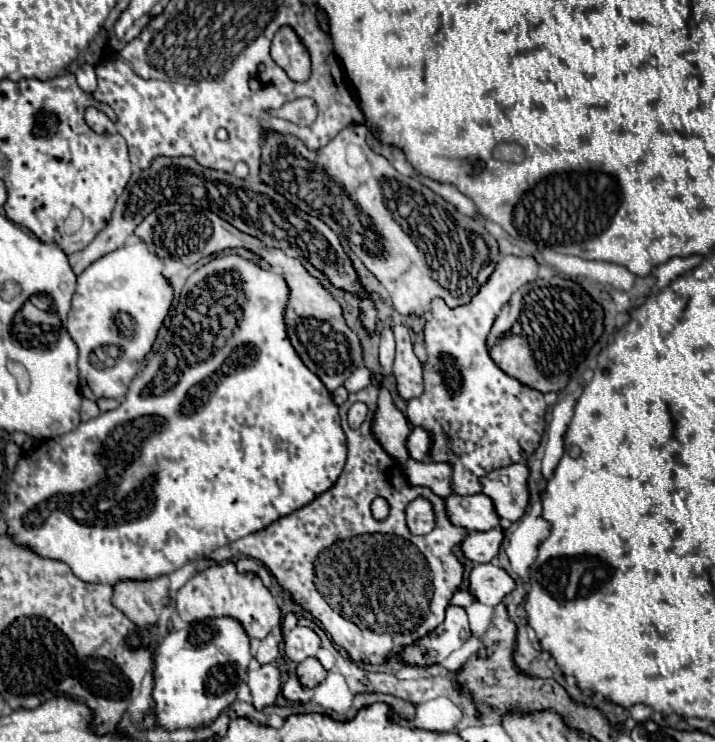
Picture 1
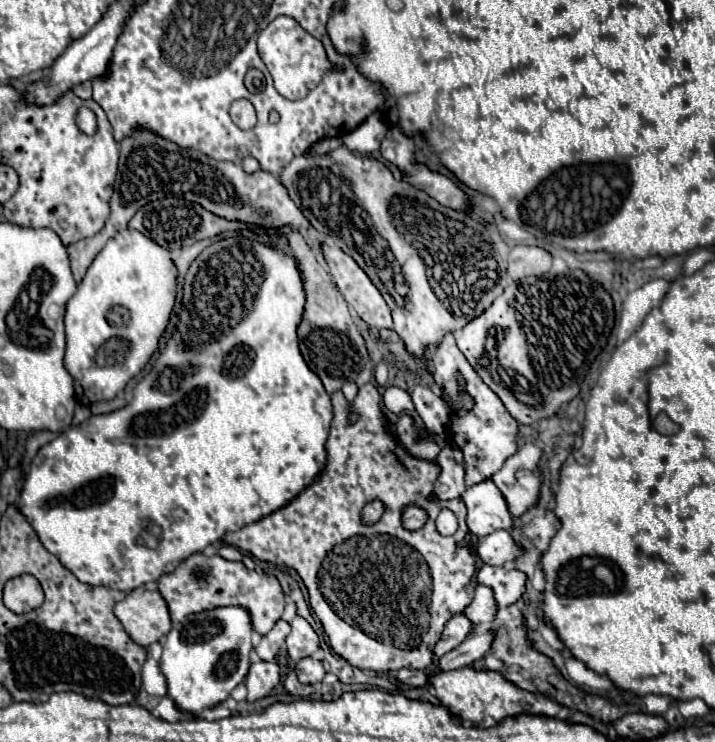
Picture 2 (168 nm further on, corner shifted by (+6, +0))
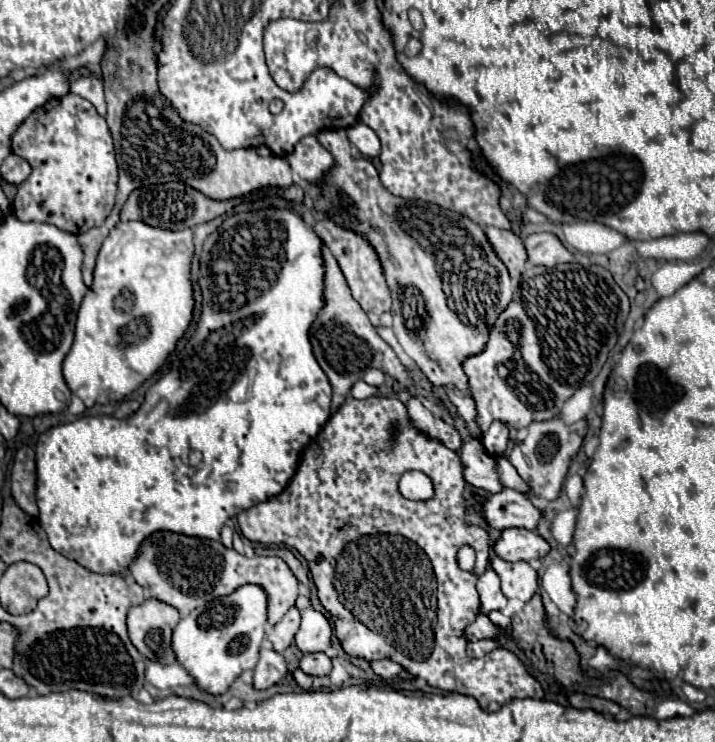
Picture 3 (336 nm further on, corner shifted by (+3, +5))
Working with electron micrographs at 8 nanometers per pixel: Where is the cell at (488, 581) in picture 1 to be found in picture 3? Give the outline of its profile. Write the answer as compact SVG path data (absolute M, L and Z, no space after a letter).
M494 556L490 566L500 576L502 592L506 598L518 598L522 602L528 602L538 590L538 572L528 562L508 562Z

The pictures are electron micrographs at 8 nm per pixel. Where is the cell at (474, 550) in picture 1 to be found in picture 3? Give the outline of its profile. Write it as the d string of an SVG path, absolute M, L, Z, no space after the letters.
M506 528L494 544L494 550L500 558L508 562L544 558L550 552L550 544L536 532L526 528Z

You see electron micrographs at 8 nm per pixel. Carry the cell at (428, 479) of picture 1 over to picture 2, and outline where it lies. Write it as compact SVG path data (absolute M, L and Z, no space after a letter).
M443 447L435 463L441 467L441 473L435 481L437 499L457 499L465 493L465 469L461 467L461 451L457 447Z

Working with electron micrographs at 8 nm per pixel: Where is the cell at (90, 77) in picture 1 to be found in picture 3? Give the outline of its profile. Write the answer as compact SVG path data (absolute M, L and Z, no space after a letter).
M96 76L78 78L78 80L74 80L74 82L70 84L70 92L86 98L88 102L94 104L94 108L96 108L96 112L98 112L100 116L106 116L106 102L104 102L102 80L98 80Z

